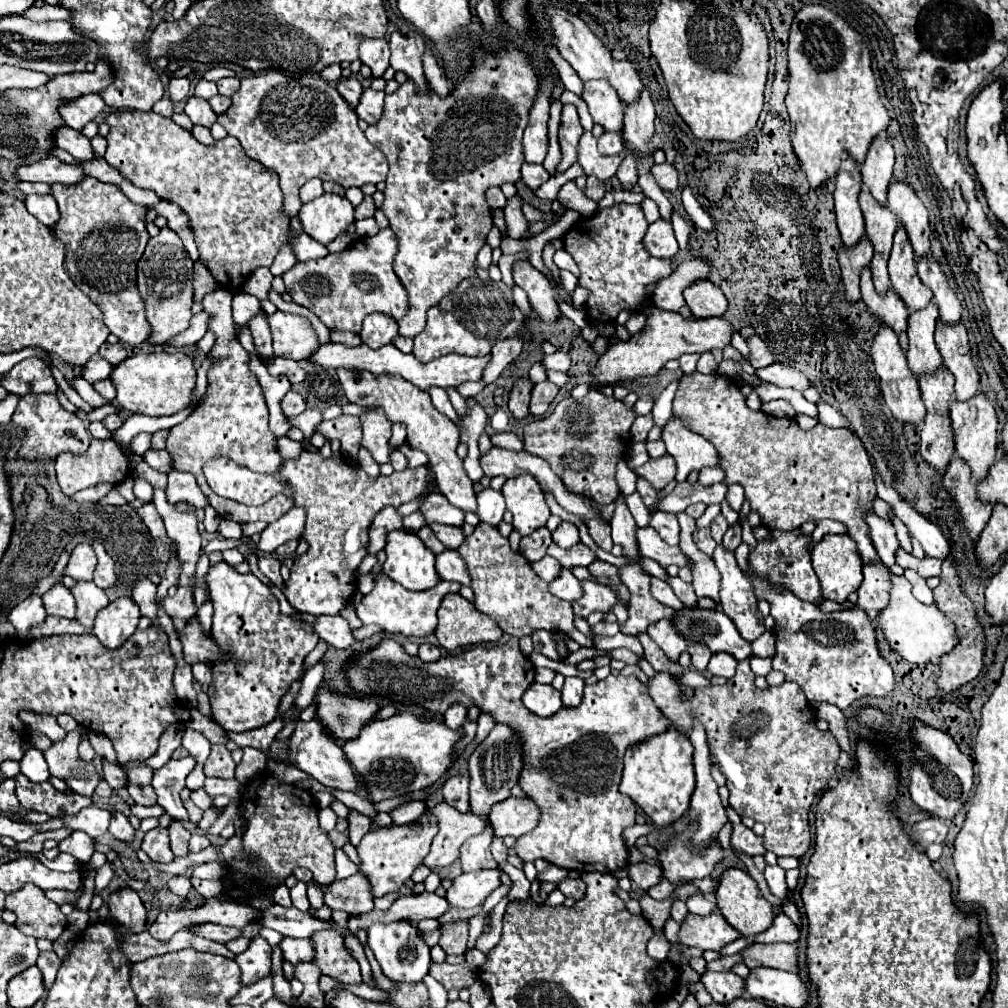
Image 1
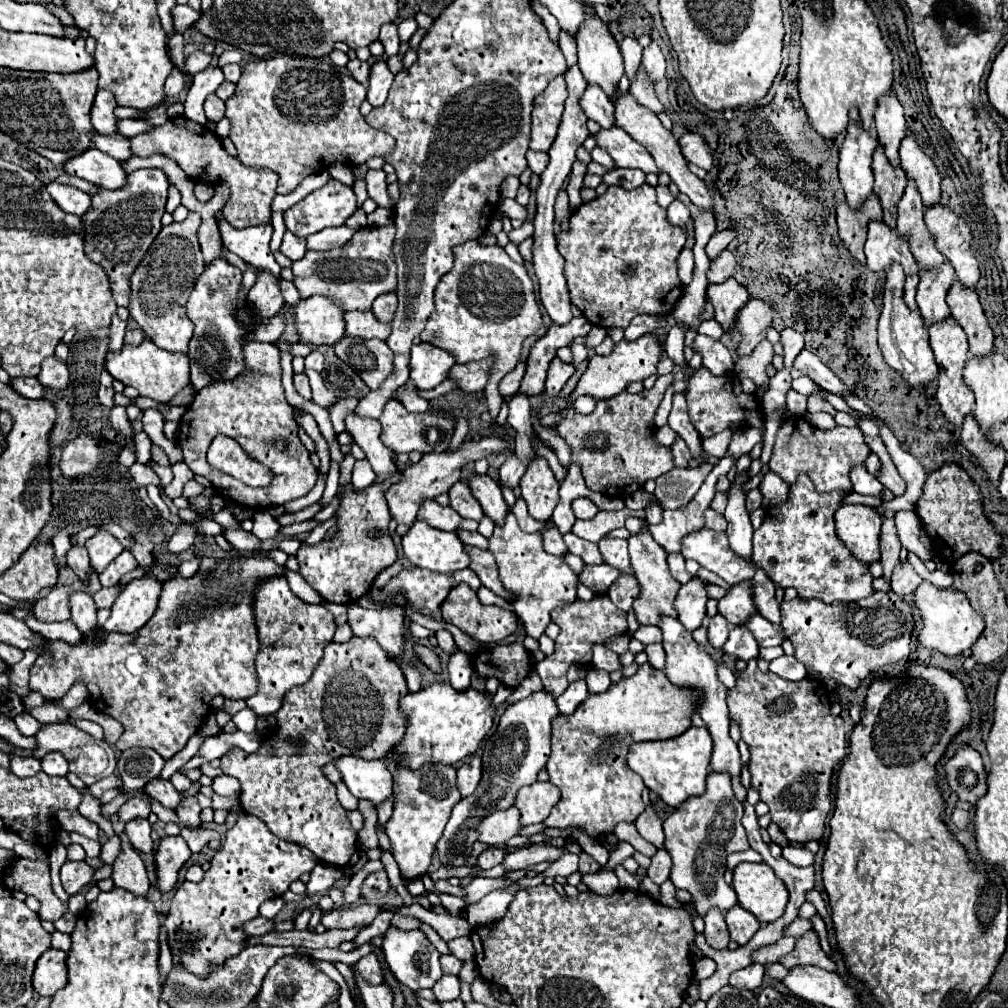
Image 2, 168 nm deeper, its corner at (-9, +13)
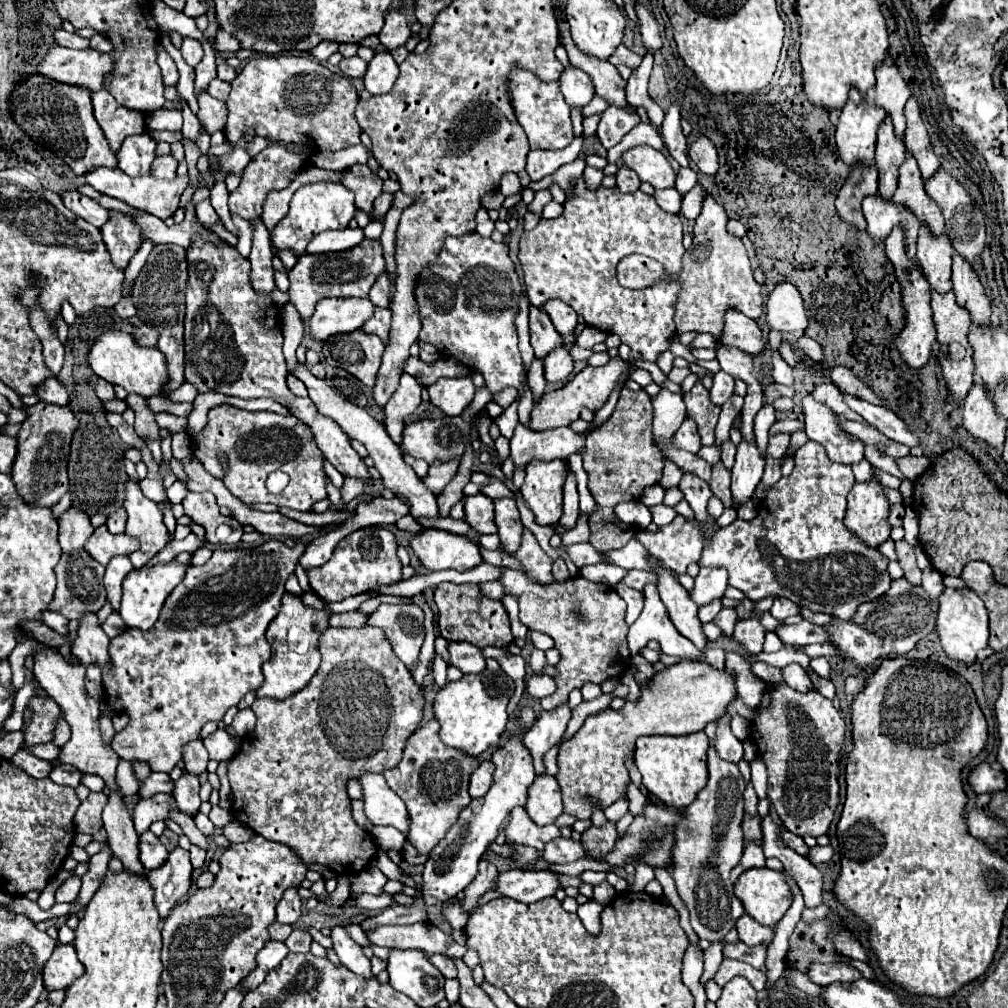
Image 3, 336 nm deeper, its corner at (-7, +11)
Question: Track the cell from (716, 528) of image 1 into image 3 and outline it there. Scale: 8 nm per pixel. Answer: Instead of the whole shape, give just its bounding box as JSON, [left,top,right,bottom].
[708,462,732,508]

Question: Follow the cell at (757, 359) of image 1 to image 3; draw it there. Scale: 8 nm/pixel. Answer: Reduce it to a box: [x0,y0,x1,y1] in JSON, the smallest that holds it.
[795,336,823,362]

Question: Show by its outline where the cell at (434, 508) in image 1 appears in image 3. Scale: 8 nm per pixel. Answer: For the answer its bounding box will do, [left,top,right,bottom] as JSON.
[465,494,495,534]

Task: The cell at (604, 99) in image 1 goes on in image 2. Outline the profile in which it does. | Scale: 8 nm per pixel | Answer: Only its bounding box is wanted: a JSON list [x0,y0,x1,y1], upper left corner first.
[577,6,623,96]

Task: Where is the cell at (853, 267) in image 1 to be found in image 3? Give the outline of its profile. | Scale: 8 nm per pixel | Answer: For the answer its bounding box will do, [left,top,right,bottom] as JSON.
[837,166,877,230]

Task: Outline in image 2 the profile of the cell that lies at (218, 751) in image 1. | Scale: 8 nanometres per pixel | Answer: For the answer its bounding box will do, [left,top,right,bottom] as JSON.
[221,638,407,866]

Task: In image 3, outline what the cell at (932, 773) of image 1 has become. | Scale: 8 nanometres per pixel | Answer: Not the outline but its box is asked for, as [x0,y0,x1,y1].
[969,762,1007,794]

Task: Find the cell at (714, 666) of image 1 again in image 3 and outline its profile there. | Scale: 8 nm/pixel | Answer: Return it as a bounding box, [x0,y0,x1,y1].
[733,618,767,654]

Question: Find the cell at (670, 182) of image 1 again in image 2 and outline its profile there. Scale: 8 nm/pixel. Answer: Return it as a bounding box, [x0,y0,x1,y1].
[679,132,713,170]

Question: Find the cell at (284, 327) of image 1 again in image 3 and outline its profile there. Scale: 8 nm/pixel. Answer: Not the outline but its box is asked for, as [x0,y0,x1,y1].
[309,298,375,342]

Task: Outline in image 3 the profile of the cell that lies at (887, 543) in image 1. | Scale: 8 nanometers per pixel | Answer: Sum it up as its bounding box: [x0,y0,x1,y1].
[801,394,863,464]

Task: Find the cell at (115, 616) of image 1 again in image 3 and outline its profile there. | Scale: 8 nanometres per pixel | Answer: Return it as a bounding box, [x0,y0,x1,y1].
[119,560,189,630]

